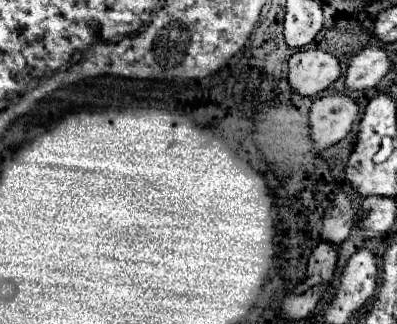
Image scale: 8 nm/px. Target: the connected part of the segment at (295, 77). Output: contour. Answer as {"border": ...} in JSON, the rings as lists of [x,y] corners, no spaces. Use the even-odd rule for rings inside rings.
{"border":[[[320,47],[296,51],[290,57],[288,67],[290,67],[290,75],[288,75],[290,85],[300,95],[306,95],[306,97],[318,95],[320,91],[324,91],[342,73],[340,61],[332,53]]]}

